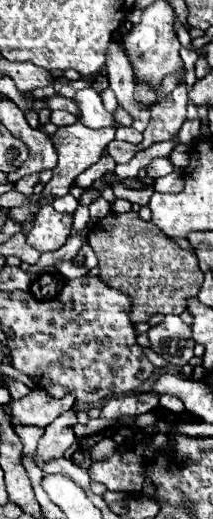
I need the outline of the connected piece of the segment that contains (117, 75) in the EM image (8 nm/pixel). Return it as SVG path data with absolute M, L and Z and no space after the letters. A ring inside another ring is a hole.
M117 41L109 43L105 55L105 69L109 77L109 87L113 89L119 105L133 117L133 127L137 131L143 131L149 123L149 111L141 111L139 103L135 103L135 75L131 71L131 63L127 63L127 55L123 55L123 49Z

